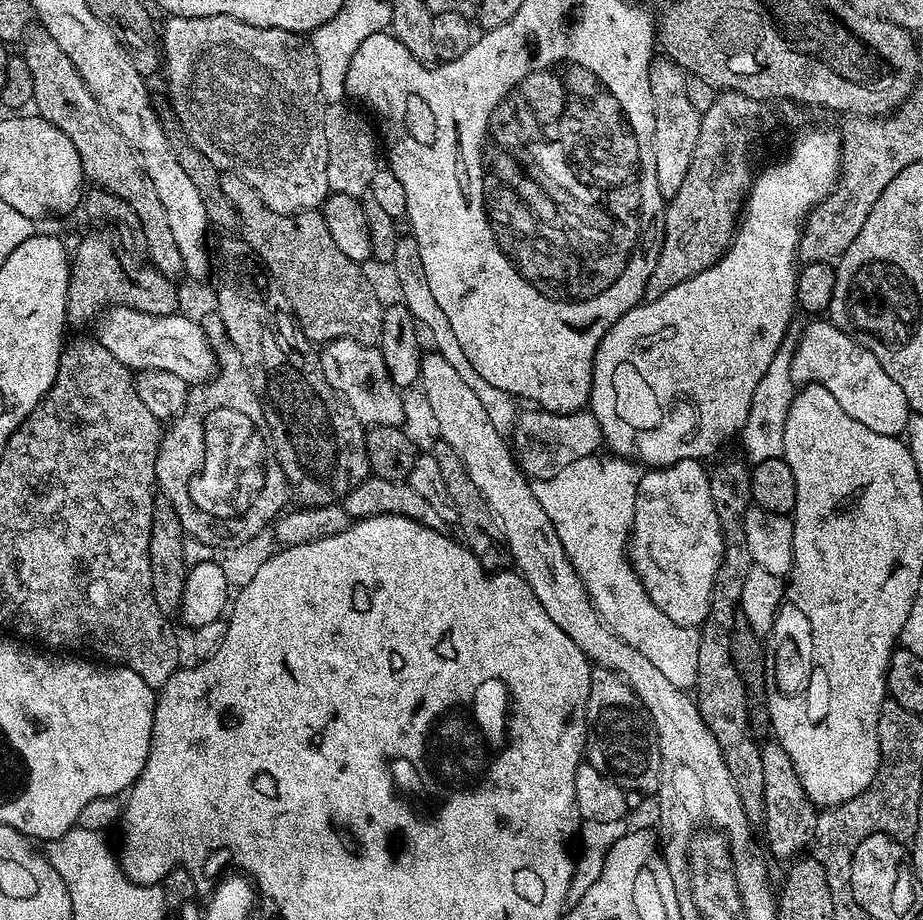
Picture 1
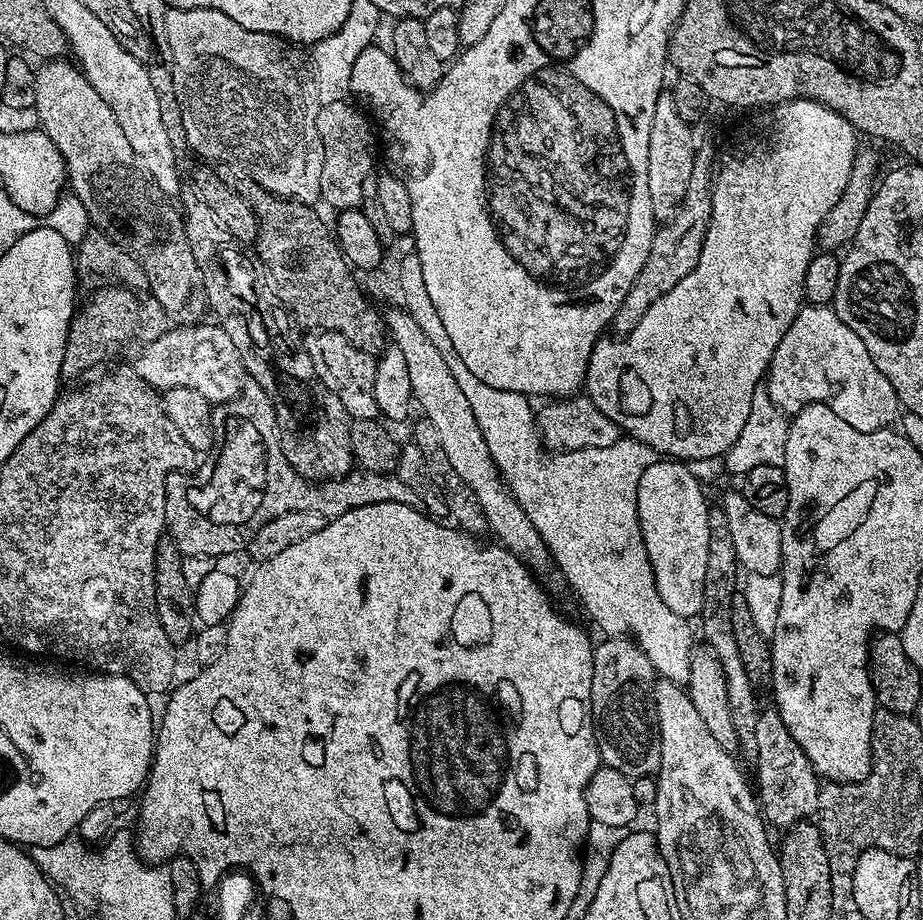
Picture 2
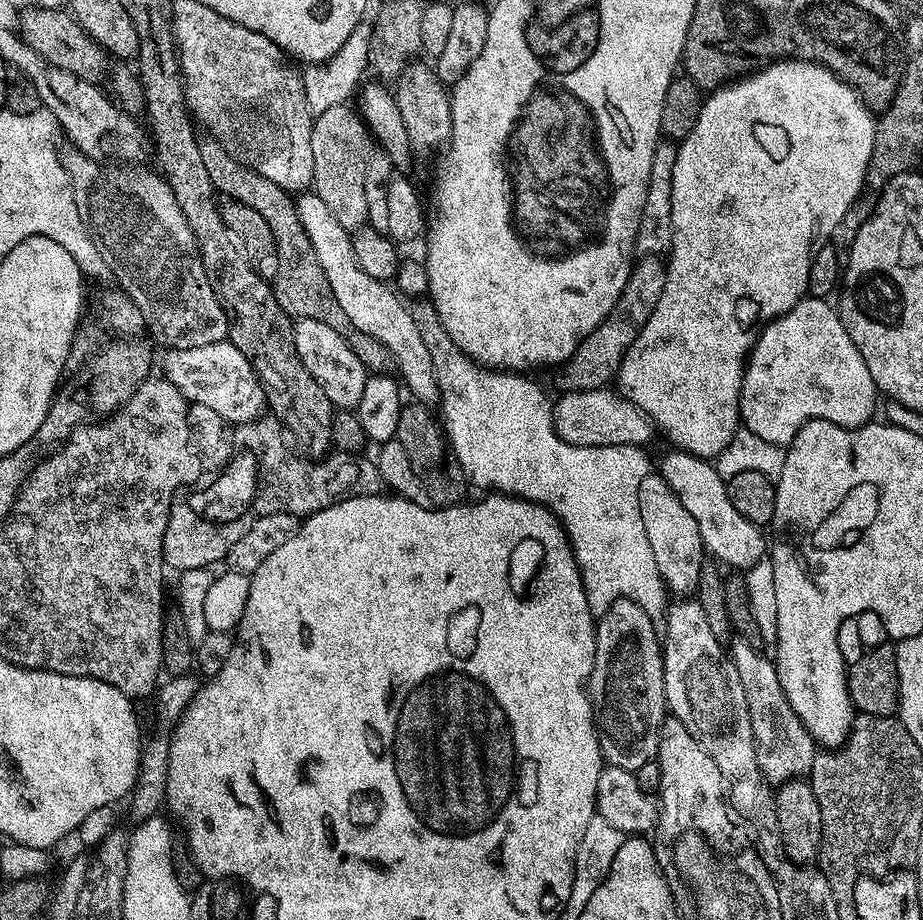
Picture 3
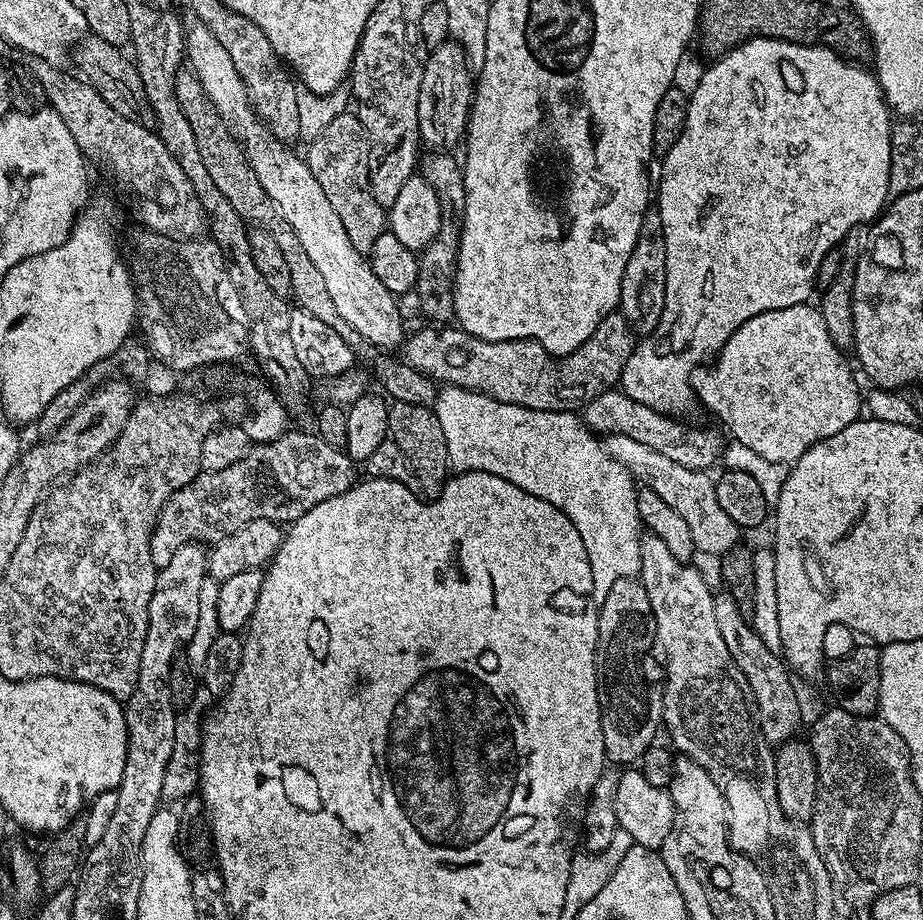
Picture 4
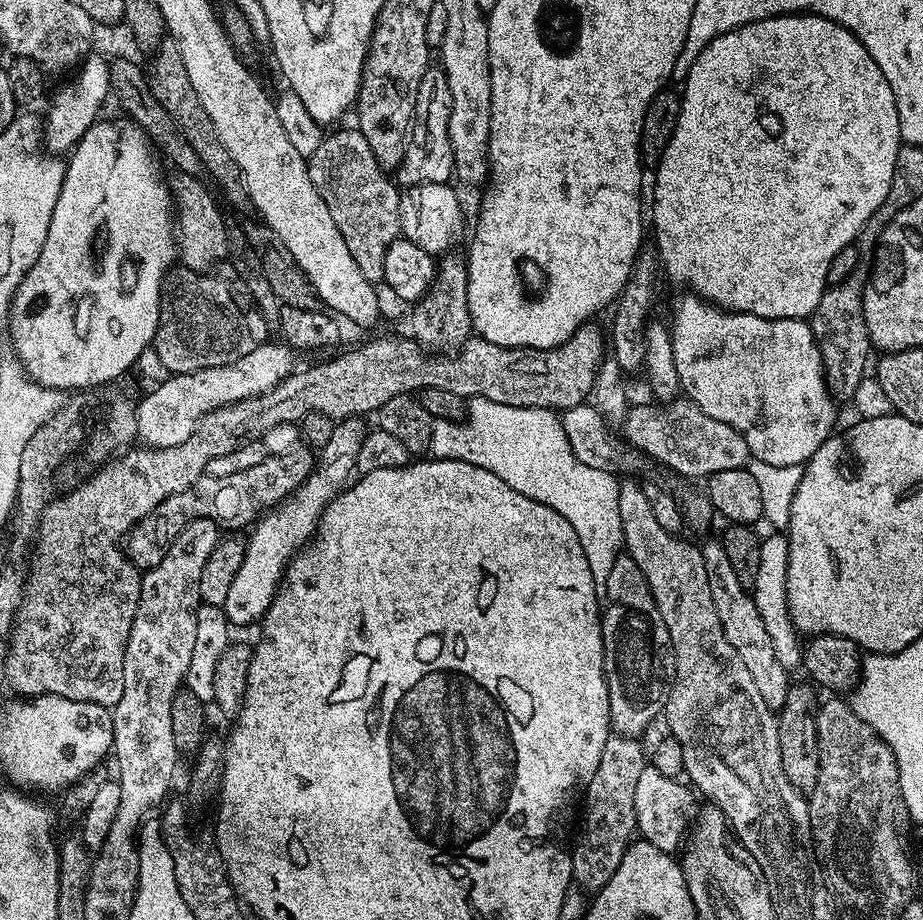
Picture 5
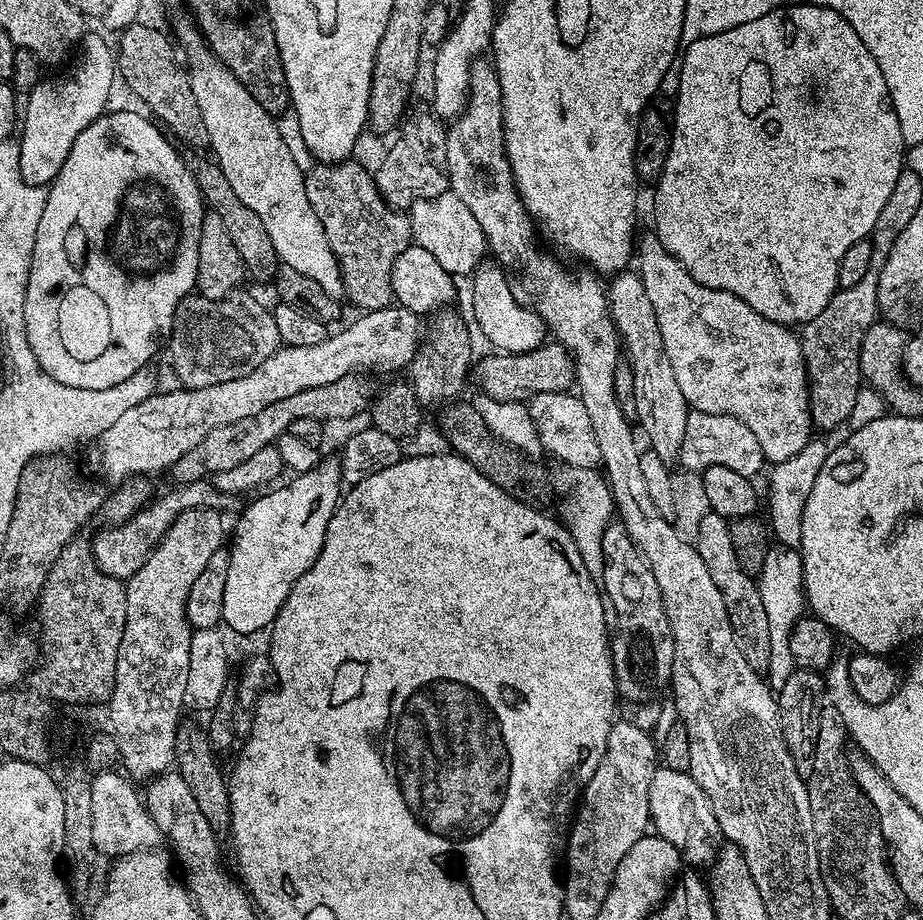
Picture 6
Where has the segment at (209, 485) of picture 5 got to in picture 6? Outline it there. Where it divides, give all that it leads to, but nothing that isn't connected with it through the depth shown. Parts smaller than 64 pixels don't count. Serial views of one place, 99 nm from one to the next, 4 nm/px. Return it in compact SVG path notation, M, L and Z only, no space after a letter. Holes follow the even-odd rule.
M180 490L177 496L164 496L153 499L135 512L130 519L113 523L113 528L100 532L92 544L92 556L95 567L100 568L107 576L115 576L121 582L127 582L146 562L148 555L155 550L156 544L167 533L176 517L184 511L189 503L187 491Z

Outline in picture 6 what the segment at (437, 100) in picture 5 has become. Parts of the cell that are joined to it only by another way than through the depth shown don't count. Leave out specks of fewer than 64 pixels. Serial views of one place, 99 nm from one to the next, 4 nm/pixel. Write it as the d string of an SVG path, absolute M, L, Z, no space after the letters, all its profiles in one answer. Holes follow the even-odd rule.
M432 110L420 112L412 121L410 120L403 125L396 148L390 149L385 154L380 169L375 169L374 172L376 186L385 204L397 210L411 209L416 200L429 200L449 191L448 167L446 166L448 133L445 125Z

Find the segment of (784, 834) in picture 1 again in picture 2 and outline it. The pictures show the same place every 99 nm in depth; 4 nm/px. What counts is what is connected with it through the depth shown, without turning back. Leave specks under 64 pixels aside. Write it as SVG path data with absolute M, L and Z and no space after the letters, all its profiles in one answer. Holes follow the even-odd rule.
M775 706L761 707L759 709L756 738L757 756L754 761L754 767L756 767L756 782L760 786L760 792L758 788L758 803L763 819L773 829L776 827L780 828L779 830L787 830L797 822L804 822L809 818L815 817L820 806L821 781L818 779L816 771L812 769L812 763L806 758L802 746L798 746L798 742L794 742L794 738L790 734L790 730L786 730L786 726L782 722L782 718Z

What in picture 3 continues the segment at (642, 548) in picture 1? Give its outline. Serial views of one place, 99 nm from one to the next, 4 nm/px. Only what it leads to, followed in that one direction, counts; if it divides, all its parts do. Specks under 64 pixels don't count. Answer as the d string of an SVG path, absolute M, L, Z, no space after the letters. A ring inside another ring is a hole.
M650 474L642 478L640 489L638 490L638 506L642 514L642 526L646 530L646 538L650 538L650 550L654 550L654 562L658 566L660 576L663 578L665 585L672 588L676 594L692 594L700 587L700 573L705 571L704 556L706 549L702 542L702 534L698 530L698 522L690 516L690 510L682 504L676 497L674 490L660 477L659 474Z

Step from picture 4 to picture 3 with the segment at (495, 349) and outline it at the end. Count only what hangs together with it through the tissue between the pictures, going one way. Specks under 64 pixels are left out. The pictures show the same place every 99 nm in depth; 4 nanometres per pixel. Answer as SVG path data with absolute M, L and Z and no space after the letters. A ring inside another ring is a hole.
M644 256L635 261L632 273L628 275L626 286L610 314L596 329L576 347L576 353L559 365L561 389L564 392L585 392L602 388L617 379L620 363L630 350L634 338L646 326L650 314L654 314L654 306L658 306L658 298L662 298L662 290L666 286L666 264L655 256Z

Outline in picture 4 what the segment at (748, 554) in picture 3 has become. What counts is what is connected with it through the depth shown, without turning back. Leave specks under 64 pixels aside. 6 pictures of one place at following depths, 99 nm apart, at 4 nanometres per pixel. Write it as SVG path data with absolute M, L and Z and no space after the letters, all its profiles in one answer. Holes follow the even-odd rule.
M626 434L605 435L602 443L615 460L622 462L622 466L630 470L633 480L643 487L652 488L658 498L665 500L686 521L686 526L690 526L690 534L694 537L697 553L709 552L713 558L719 558L735 544L741 543L742 530L734 522L734 518L730 518L730 514L726 514L726 510L718 506L716 482L711 475L708 477L707 471L680 466L651 446L634 442L634 438L626 438Z

